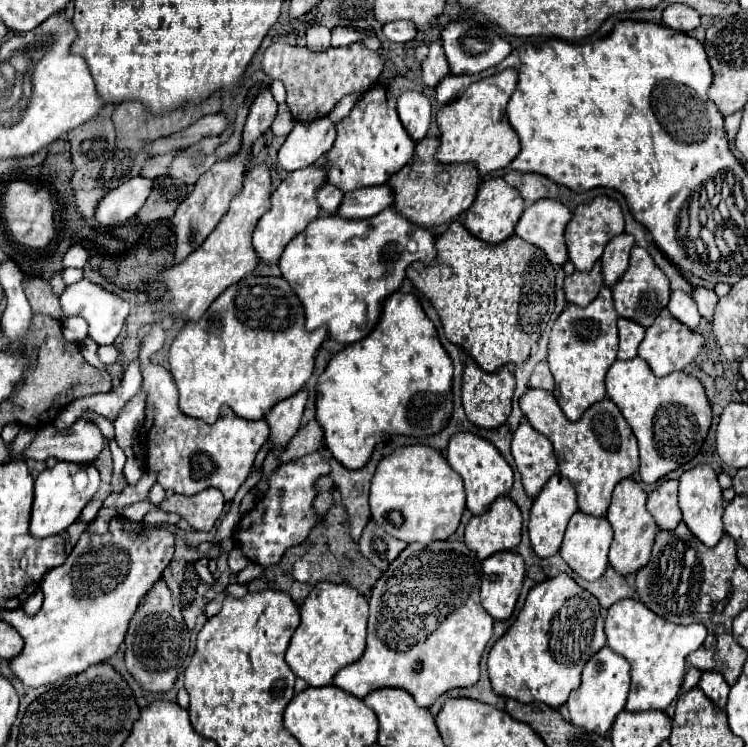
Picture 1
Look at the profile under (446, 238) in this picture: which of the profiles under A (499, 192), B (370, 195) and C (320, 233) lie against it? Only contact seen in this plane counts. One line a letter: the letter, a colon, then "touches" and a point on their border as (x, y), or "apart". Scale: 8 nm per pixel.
A: touches (480, 239)
B: apart
C: touches (420, 261)

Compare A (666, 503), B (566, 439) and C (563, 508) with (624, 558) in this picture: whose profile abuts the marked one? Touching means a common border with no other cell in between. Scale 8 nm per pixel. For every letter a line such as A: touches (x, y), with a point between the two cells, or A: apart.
A: touches (650, 513)
B: touches (612, 493)
C: apart

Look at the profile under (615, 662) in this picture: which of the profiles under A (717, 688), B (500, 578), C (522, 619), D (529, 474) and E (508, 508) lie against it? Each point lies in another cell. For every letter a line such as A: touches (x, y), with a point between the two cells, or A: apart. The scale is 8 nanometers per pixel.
A: apart
B: apart
C: touches (581, 673)
D: apart
E: apart

